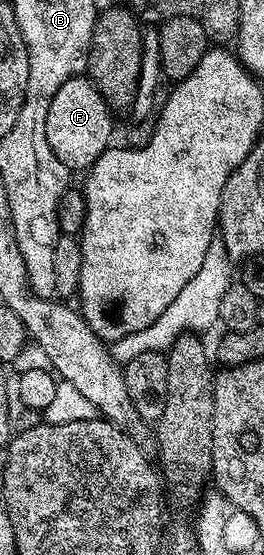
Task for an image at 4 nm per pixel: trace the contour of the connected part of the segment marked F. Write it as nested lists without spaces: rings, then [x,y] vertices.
[[[79,77],[64,81],[60,89],[56,89],[56,97],[52,97],[52,105],[48,105],[46,128],[48,129],[48,145],[52,145],[52,153],[60,157],[67,172],[89,172],[91,165],[111,146],[110,138],[114,135],[114,119],[110,106],[89,78]]]

